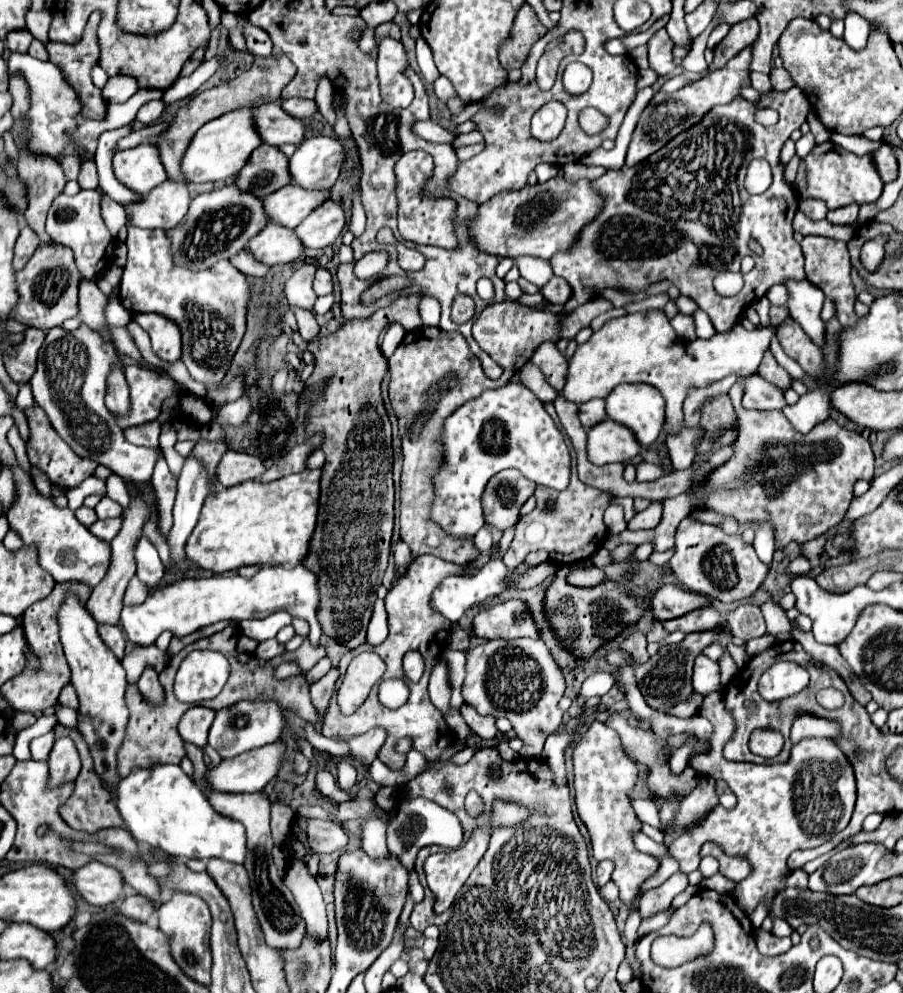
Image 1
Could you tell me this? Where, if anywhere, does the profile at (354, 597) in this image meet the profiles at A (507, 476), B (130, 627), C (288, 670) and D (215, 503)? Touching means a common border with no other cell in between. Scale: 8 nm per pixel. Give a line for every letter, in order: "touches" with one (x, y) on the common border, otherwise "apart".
A: apart
B: touches (318, 593)
C: apart
D: touches (316, 516)

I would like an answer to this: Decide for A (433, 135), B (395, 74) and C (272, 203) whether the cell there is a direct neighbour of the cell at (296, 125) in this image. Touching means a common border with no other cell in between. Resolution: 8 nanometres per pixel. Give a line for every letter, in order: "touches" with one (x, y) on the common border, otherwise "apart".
A: apart
B: apart
C: apart

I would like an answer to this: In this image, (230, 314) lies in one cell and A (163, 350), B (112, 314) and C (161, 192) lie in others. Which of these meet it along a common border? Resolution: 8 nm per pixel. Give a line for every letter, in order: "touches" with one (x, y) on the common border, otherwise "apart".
A: touches (169, 320)
B: touches (124, 306)
C: touches (144, 227)

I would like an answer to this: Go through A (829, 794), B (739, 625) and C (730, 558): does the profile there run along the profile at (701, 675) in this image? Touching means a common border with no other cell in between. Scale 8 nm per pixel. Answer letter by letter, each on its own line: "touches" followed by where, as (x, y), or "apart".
A: touches (712, 692)
B: apart
C: apart

